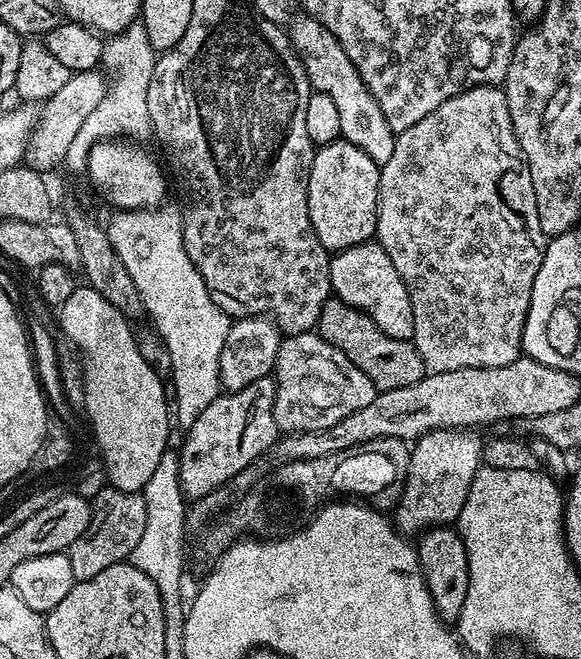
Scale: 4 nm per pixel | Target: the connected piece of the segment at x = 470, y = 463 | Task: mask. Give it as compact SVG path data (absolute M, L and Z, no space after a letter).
M439 428L419 437L411 445L406 482L400 495L400 502L394 509L394 523L405 537L412 538L428 528L452 526L459 521L462 506L466 506L466 494L470 494L470 486L474 482L476 472L482 466L482 440L476 435L477 433L472 430Z

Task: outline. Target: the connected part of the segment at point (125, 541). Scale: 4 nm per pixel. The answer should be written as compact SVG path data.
M106 486L97 496L91 497L90 503L92 521L88 531L80 540L71 544L66 553L76 581L94 578L94 574L102 574L106 566L121 563L134 550L146 528L147 508L141 493L119 492L114 486Z

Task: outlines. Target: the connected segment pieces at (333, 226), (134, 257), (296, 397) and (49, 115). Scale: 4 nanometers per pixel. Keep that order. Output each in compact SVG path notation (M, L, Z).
M343 138L315 149L308 179L308 209L314 234L329 253L367 244L375 237L380 201L380 165Z
M169 206L155 208L137 208L135 210L120 210L116 217L106 224L109 240L122 258L122 266L134 278L136 292L140 295L140 303L145 313L152 315L151 327L165 340L166 348L170 350L173 359L173 372L170 388L176 391L174 396L174 420L181 424L181 429L187 430L190 425L221 395L222 387L219 376L219 355L222 354L223 343L230 327L230 318L210 298L206 290L206 282L202 282L202 274L190 262L190 254L186 254L186 246L182 238L182 216Z
M315 331L281 339L274 379L276 393L272 413L277 429L284 434L334 426L355 410L368 406L377 393L366 374Z
M100 70L71 73L66 86L62 86L62 90L58 90L58 94L54 94L49 100L43 101L26 153L27 163L37 172L51 172L59 169L60 163L63 165L67 161L72 143L84 131L86 118L90 118L98 102L102 102L106 91L106 76L104 80L103 75L105 73Z

